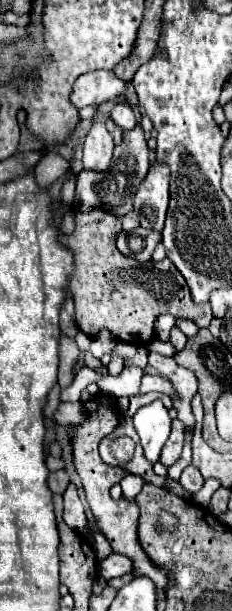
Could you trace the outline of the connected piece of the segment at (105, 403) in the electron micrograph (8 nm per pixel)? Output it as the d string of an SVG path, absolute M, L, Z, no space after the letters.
M98 392L88 402L84 402L82 416L84 416L84 420L76 426L76 430L74 430L76 436L72 436L72 454L74 454L76 472L78 472L78 476L82 480L82 486L84 486L84 494L86 494L90 512L94 514L94 520L96 520L96 526L106 536L106 540L110 542L110 546L112 546L112 550L116 554L128 556L132 560L132 568L134 568L132 574L134 576L148 576L154 582L156 590L164 592L166 586L168 586L168 572L164 568L158 568L146 556L146 552L142 550L140 540L138 540L138 506L134 502L126 500L126 498L112 500L112 496L110 496L110 488L114 484L118 484L128 474L128 470L104 464L102 458L100 458L100 454L98 454L100 440L104 436L108 436L110 432L116 430L116 426L120 424L122 412L120 412L120 408L118 408L116 402L112 402L106 394Z

